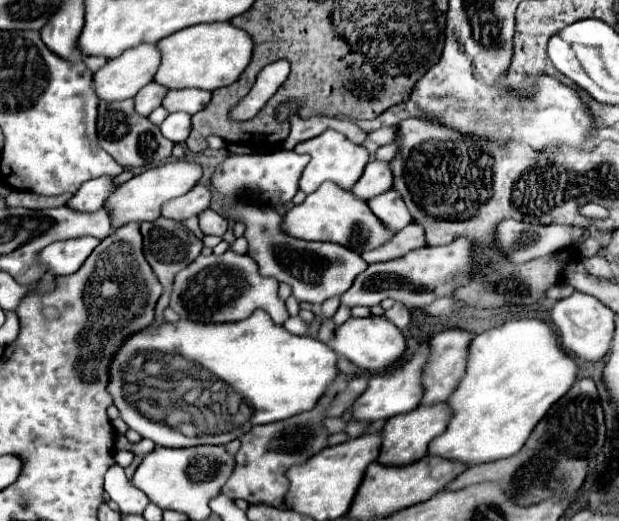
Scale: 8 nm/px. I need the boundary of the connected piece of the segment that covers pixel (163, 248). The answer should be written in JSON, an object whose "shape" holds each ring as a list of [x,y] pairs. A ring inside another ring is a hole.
{"shape":[[[162,216],[154,222],[142,222],[140,232],[144,236],[144,256],[146,256],[148,264],[152,266],[154,274],[158,276],[158,280],[164,288],[170,288],[174,274],[178,274],[178,270],[186,268],[202,252],[202,240],[200,238],[196,238],[192,232],[188,232],[184,228],[184,224],[162,218]]]}

